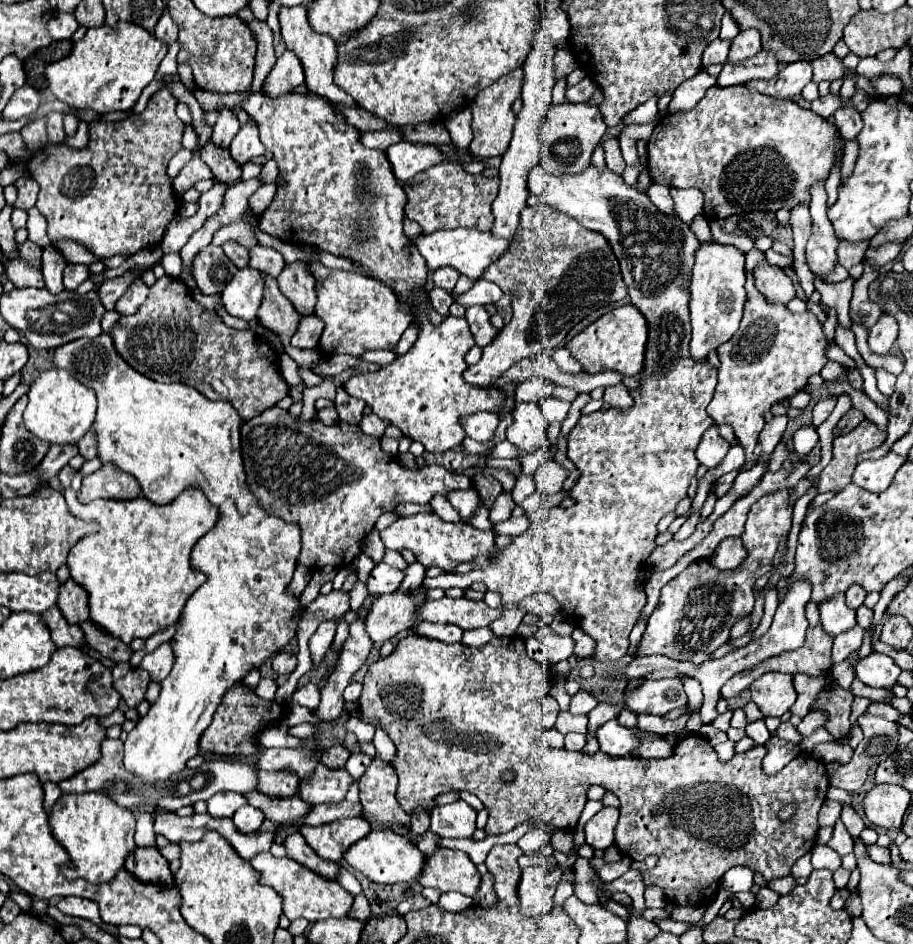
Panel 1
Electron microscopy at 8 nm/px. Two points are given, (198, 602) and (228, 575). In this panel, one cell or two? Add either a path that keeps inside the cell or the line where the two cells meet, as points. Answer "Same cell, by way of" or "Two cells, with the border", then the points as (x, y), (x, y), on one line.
Same cell, by way of (220, 596)

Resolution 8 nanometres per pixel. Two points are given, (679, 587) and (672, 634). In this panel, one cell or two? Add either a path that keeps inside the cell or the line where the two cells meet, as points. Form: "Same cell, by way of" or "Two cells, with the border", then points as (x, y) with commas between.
Same cell, by way of (675, 612)

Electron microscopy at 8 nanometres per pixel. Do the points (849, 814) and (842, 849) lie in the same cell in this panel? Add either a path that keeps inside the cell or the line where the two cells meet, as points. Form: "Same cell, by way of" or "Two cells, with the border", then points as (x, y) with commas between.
Two cells, with the border (839, 819), (842, 820), (842, 822), (845, 824), (845, 827), (847, 828), (849, 835), (851, 835), (851, 837), (854, 838)

